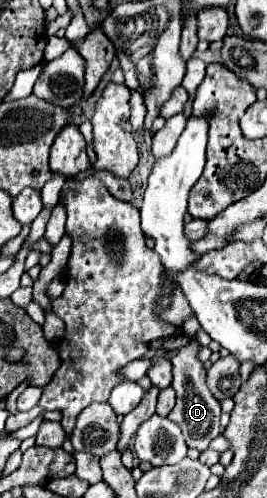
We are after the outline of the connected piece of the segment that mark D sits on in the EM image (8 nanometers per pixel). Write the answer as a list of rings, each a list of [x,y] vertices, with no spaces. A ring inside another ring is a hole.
[[[189,316],[185,320],[185,324],[181,326],[183,334],[191,336],[193,342],[187,344],[185,348],[181,348],[177,352],[177,356],[171,360],[173,364],[173,390],[177,392],[177,404],[171,410],[171,414],[167,416],[169,420],[173,420],[175,424],[179,424],[185,442],[189,448],[197,448],[199,452],[209,448],[209,442],[213,438],[217,438],[221,434],[221,424],[219,424],[219,416],[221,416],[221,406],[215,400],[215,396],[211,394],[211,390],[207,388],[205,382],[205,368],[203,364],[197,360],[197,350],[199,350],[199,342],[195,338],[195,332],[201,328],[201,324],[195,320],[195,316]]]

